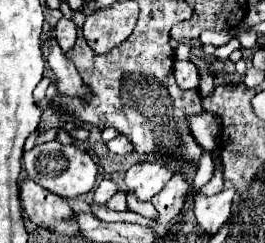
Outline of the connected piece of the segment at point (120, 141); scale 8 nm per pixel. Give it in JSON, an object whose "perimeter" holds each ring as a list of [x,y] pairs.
{"perimeter":[[[119,134],[119,136],[113,138],[113,140],[109,140],[109,142],[107,142],[107,148],[109,148],[111,152],[115,152],[115,154],[131,154],[131,152],[133,152],[133,146],[131,146],[129,138],[125,138],[123,134]]]}

